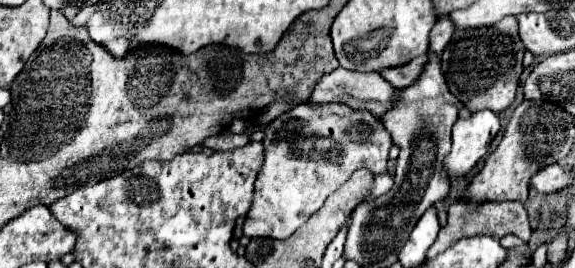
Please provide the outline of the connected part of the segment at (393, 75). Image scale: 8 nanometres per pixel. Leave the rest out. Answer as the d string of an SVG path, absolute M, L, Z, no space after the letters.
M427 55L423 57L417 57L413 59L411 63L407 65L401 65L401 67L393 67L393 69L385 69L383 71L383 79L389 81L393 87L397 89L405 89L409 85L413 85L417 81L417 77L423 73L423 67L427 63Z

